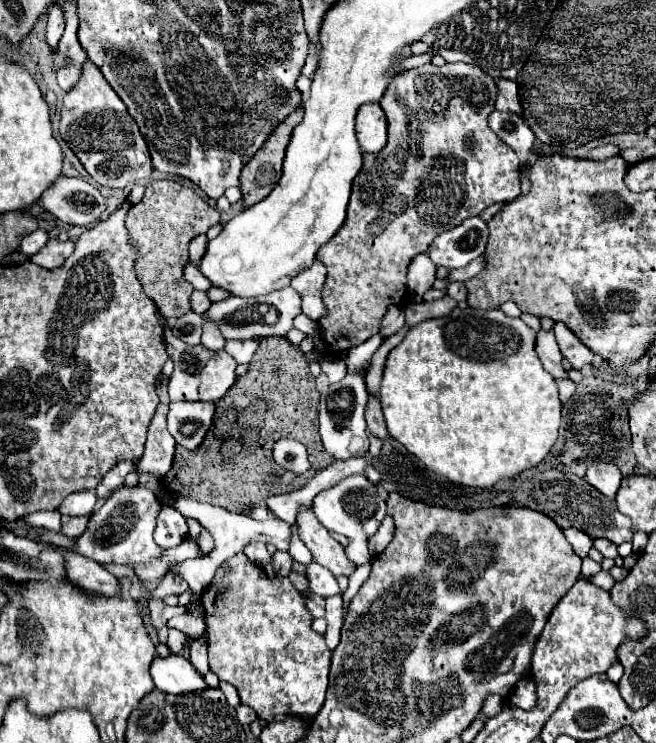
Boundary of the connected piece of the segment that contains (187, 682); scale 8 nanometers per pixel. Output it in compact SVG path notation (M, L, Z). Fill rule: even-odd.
M171 655L167 659L157 657L151 663L151 677L159 691L169 695L183 695L191 691L203 691L209 685L205 677L191 667L191 661L183 655Z

